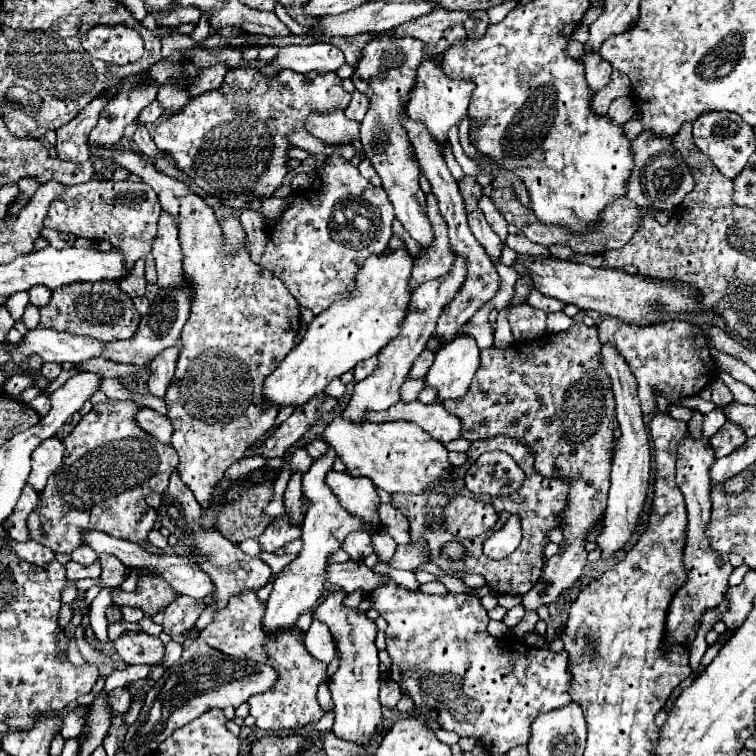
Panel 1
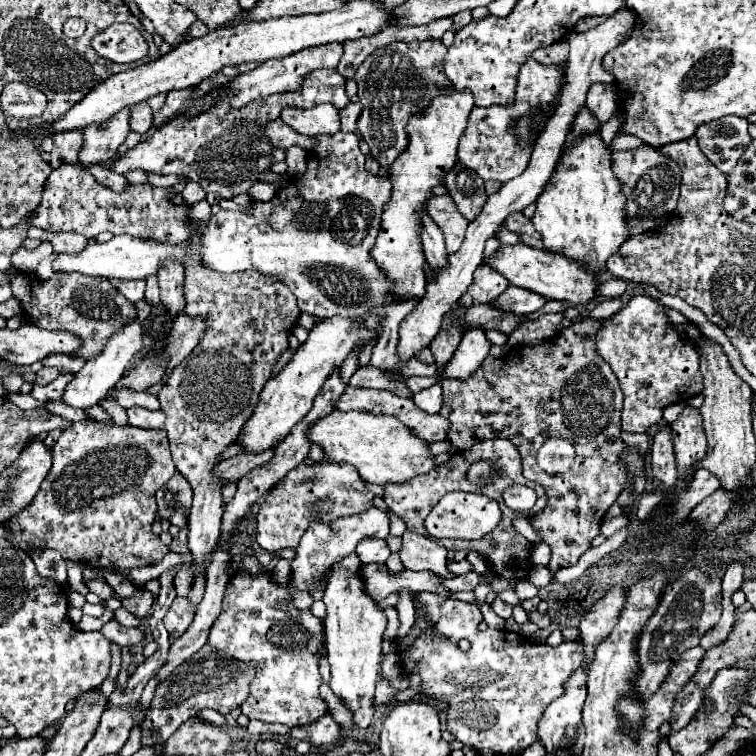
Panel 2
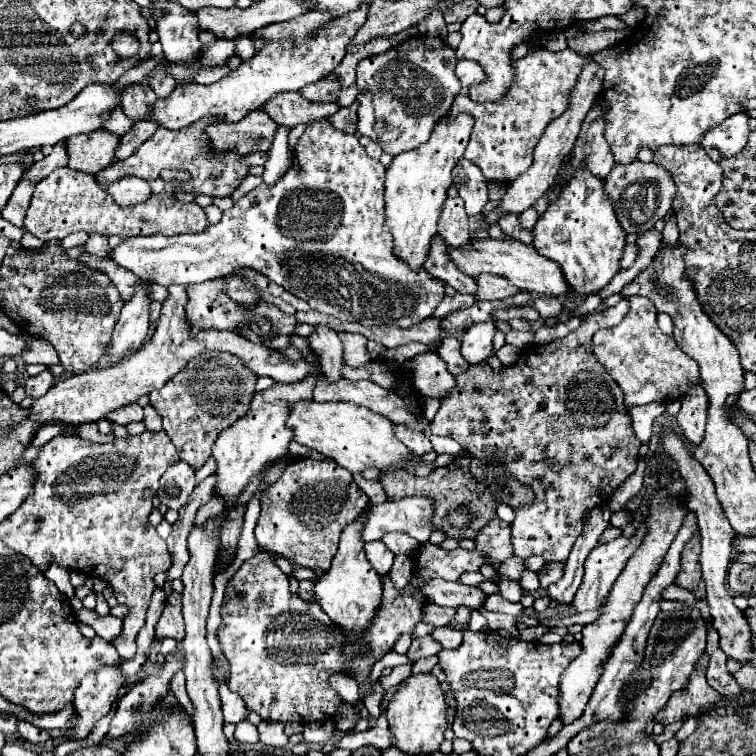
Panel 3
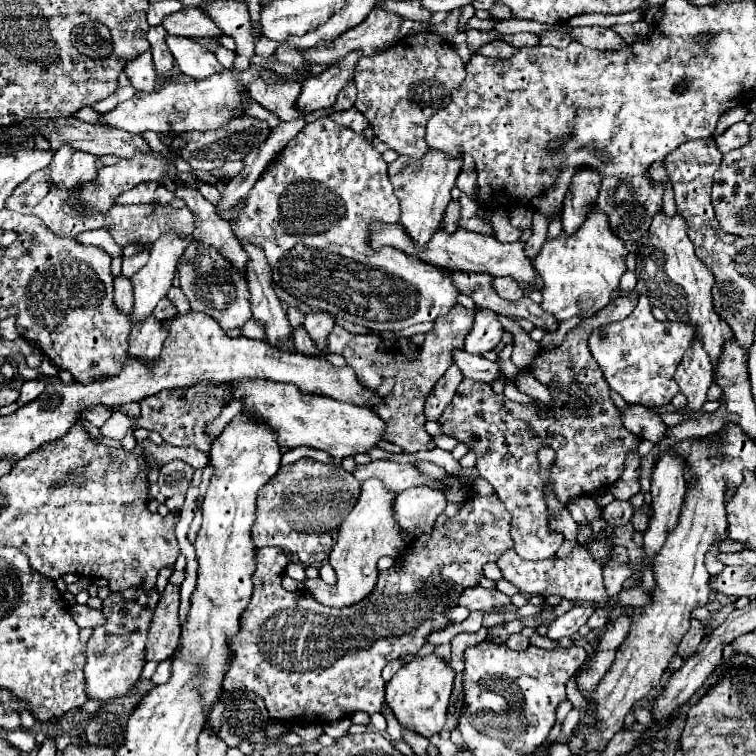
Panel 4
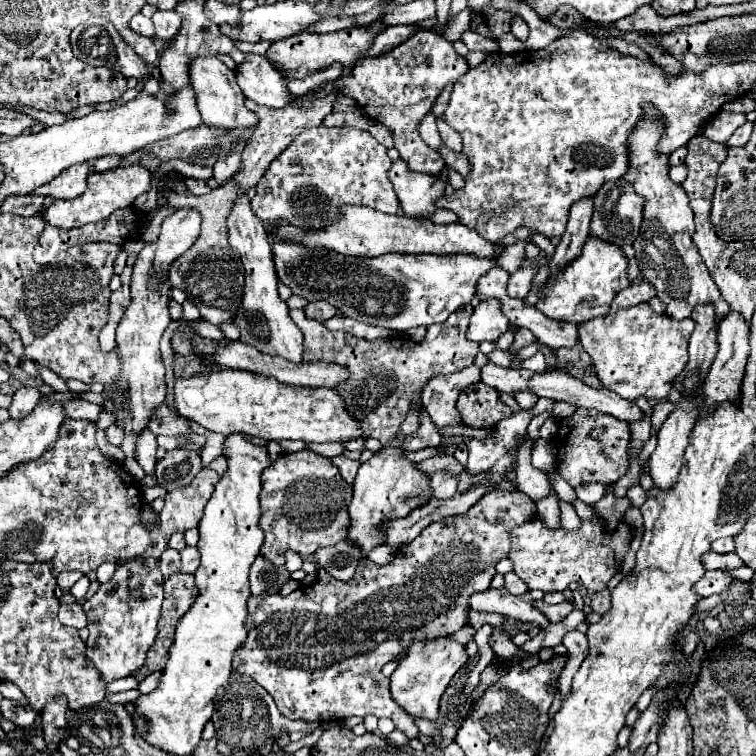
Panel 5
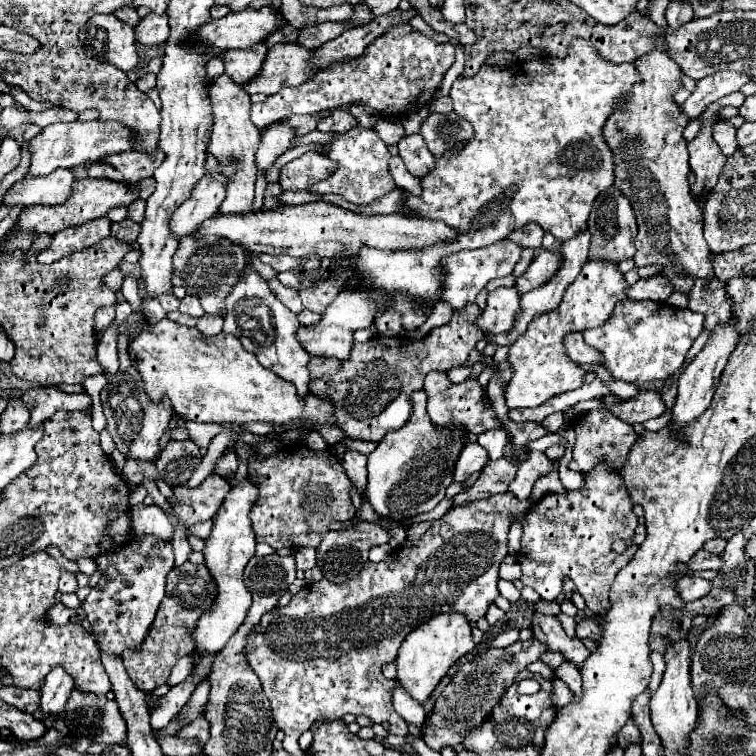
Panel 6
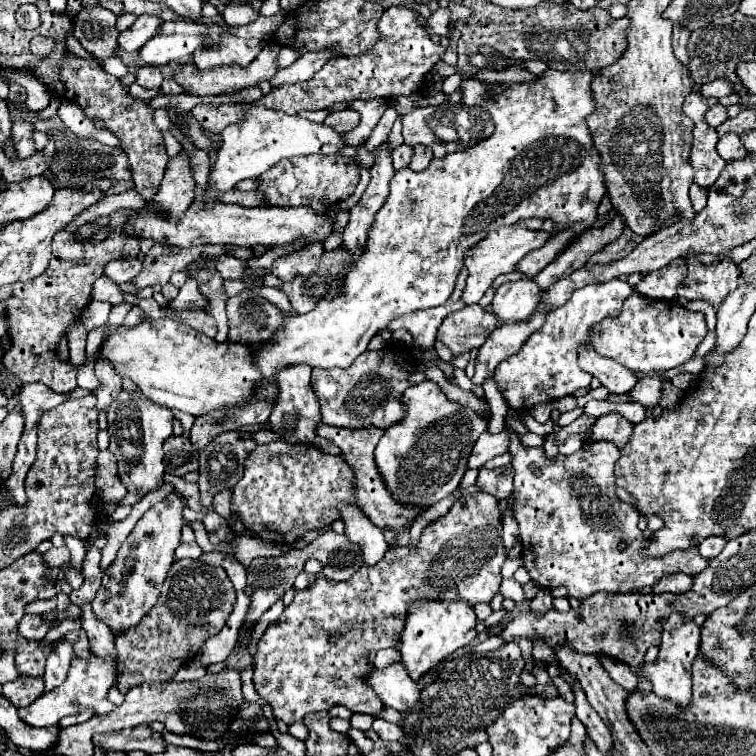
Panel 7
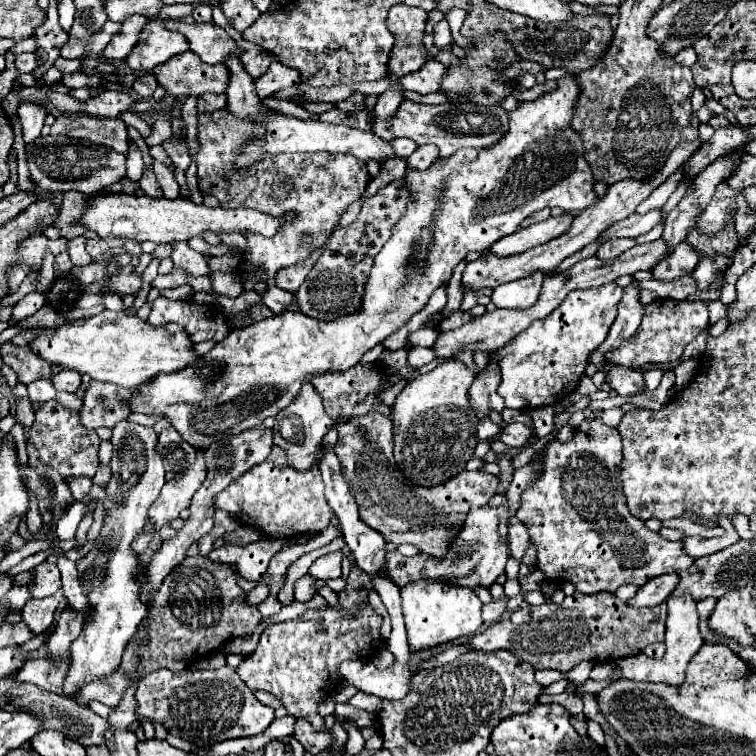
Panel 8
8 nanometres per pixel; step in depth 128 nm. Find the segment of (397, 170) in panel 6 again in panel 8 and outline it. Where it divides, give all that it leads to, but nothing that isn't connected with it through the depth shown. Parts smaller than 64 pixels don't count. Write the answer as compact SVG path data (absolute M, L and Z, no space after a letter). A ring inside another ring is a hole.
M396 138L396 140L392 142L392 146L394 146L396 156L402 158L402 160L406 160L406 158L416 150L416 142L412 142L412 140L408 140L408 138Z

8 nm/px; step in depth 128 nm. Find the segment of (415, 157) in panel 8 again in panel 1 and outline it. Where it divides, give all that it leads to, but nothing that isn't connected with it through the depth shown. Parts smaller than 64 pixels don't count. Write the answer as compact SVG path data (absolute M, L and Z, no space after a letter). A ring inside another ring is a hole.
M378 34L364 48L364 56L356 66L352 82L362 94L370 98L370 110L360 124L360 142L364 154L374 164L376 174L382 178L382 188L386 190L394 206L396 218L418 244L428 246L432 242L432 230L426 218L426 194L419 185L420 168L416 158L412 156L412 146L406 138L406 130L398 122L398 110L404 110L402 106L406 106L406 98L416 82L418 62L422 62L422 58L428 58L422 52L424 46L426 44L410 36L394 38Z

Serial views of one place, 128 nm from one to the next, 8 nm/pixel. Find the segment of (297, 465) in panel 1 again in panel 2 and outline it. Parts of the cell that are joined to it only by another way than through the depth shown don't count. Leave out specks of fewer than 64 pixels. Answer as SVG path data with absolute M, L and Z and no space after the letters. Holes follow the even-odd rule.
M324 462L316 466L298 464L278 482L266 496L258 510L256 540L266 552L278 552L282 548L294 548L300 542L308 522L314 518L340 518L370 510L374 504L374 494L366 488L366 482L354 470L354 466Z

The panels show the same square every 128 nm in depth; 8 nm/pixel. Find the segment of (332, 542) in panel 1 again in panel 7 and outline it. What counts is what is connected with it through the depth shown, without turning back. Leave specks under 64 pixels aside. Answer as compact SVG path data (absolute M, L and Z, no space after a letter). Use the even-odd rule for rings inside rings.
M480 434L480 438L474 444L474 450L468 458L468 468L470 470L480 470L488 460L492 460L498 454L506 454L508 450L508 434Z

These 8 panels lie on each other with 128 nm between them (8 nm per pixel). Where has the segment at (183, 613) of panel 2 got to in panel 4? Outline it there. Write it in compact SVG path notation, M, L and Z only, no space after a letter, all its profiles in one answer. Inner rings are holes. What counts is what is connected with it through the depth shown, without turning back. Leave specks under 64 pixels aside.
M168 584L150 624L148 642L146 642L146 660L160 662L172 656L180 636L178 606L180 606L180 588Z

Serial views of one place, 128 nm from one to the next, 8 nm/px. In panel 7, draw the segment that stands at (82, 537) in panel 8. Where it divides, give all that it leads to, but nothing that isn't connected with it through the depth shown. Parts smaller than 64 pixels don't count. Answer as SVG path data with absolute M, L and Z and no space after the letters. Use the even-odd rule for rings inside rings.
M66 546L52 547L43 556L48 567L58 567L70 560L70 552Z

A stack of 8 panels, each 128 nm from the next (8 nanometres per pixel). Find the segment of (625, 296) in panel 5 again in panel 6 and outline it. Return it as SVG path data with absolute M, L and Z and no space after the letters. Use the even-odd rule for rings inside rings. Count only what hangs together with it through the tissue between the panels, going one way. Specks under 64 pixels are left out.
M652 276L652 278L646 278L646 280L638 280L636 284L628 286L624 292L626 292L626 298L632 298L636 302L642 302L642 300L666 302L668 296L672 294L670 284L664 278L658 278L658 276Z

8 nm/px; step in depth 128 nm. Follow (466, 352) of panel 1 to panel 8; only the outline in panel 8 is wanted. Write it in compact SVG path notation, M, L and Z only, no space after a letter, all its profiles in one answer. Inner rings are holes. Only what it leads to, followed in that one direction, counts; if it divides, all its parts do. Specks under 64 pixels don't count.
M532 274L530 278L518 278L512 282L506 282L492 292L492 302L496 308L512 308L512 310L526 310L534 306L534 302L540 296L544 276Z

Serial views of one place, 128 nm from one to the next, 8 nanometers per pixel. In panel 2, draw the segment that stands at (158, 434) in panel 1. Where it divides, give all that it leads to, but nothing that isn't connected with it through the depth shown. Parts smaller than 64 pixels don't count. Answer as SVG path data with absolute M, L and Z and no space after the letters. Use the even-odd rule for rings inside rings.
M130 408L128 412L128 422L130 426L138 426L138 428L146 428L146 430L162 430L164 422L166 422L166 414L162 410L146 410L146 408Z

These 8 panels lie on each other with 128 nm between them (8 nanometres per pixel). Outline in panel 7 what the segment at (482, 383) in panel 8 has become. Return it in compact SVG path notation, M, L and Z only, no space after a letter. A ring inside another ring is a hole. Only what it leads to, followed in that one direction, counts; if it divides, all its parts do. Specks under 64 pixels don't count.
M540 300L536 304L536 310L530 314L530 318L518 322L516 326L498 326L484 342L484 346L478 352L476 358L476 372L472 376L474 384L482 384L488 376L494 374L496 366L506 360L510 354L516 354L522 344L528 340L528 336L542 326L546 316L550 314L552 306L544 304Z

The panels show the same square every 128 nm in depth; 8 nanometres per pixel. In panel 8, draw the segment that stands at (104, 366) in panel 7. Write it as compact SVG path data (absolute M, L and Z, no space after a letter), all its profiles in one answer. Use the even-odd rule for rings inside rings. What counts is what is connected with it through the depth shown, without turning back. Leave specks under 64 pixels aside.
M90 380L90 386L84 392L80 422L90 430L100 426L112 428L116 422L124 420L130 414L128 404L130 404L130 392L126 388L114 386L110 382Z

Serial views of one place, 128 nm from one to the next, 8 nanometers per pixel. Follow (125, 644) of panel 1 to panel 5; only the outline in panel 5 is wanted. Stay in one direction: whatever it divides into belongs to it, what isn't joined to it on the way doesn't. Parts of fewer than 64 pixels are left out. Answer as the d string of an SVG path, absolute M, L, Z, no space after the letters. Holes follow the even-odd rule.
M70 604L70 606L60 606L60 614L58 614L60 622L66 624L66 626L72 626L72 628L84 628L86 626L86 614L84 614L84 608L82 604Z

